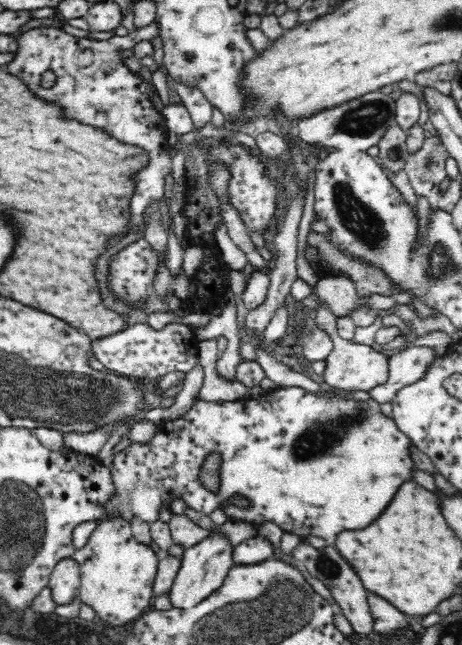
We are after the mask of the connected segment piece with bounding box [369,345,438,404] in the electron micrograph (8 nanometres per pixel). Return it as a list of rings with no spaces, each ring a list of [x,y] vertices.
[[[422,345],[407,348],[398,354],[388,354],[388,378],[384,384],[375,386],[369,391],[371,399],[382,404],[384,404],[384,402],[391,403],[399,390],[424,378],[424,375],[428,372],[430,365],[435,361],[437,356],[438,354],[435,348]]]

